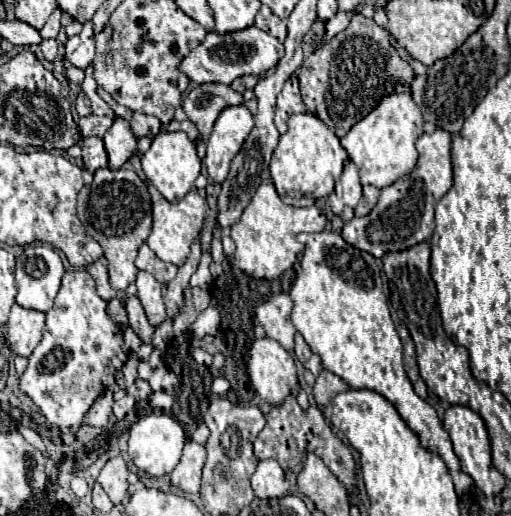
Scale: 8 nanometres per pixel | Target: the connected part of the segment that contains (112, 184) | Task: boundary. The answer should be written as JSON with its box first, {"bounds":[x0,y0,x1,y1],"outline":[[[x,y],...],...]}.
{"bounds":[78,168,152,290],"outline":[[[100,168],[94,174],[94,182],[84,186],[78,194],[78,218],[82,220],[86,232],[102,246],[108,258],[110,286],[116,290],[126,290],[130,282],[136,280],[138,268],[134,266],[136,252],[146,242],[152,226],[152,206],[146,184],[138,178],[134,170]]]}

